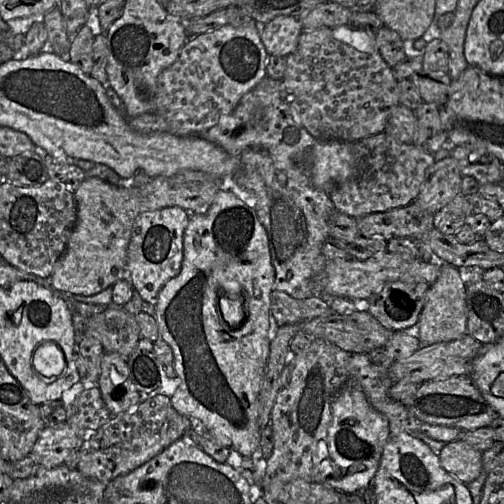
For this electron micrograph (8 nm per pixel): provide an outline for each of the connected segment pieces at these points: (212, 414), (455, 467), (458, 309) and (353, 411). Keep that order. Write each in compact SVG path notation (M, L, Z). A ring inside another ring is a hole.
M228 179L221 181L221 188L217 192L212 204L205 213L190 213L190 219L184 232L183 262L180 273L170 279L160 290L156 301L155 318L158 324L160 337L169 345L174 357L174 368L178 386L171 396L173 408L181 415L190 419L198 419L215 439L225 447L238 454L238 457L250 459L253 453L260 450L261 431L258 426L258 396L260 394L266 363L270 352L272 333L277 328L271 315L270 297L274 290L275 269L271 262L268 236L255 210L242 200L233 189ZM222 296L241 297L245 302L246 317L241 326L231 328L223 321L219 310L219 299Z
M462 440L446 443L438 453L443 469L465 485L480 475L481 455L482 452Z
M442 264L438 278L429 287L414 330L422 346L454 341L467 334L466 284L455 266Z
M347 380L331 403L332 418L327 432L328 457L311 472L310 481L344 494L358 494L372 483L383 448L390 438L387 418L368 402L364 392Z

